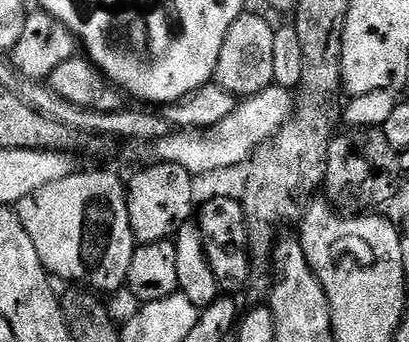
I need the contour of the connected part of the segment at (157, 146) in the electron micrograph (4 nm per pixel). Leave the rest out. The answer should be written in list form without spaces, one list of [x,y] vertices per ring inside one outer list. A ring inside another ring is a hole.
[[[269,86],[264,92],[239,101],[232,116],[224,116],[218,124],[205,132],[173,132],[153,143],[154,158],[160,162],[175,162],[195,176],[214,174],[217,170],[230,170],[233,166],[245,167],[259,146],[290,119],[296,98],[283,86]]]

